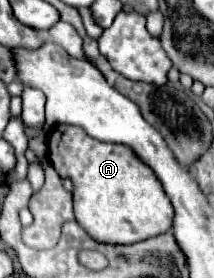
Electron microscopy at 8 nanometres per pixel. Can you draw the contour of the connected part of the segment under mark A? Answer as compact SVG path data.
M54 126L48 132L48 156L62 178L72 178L76 220L92 238L98 238L98 242L130 244L172 230L174 208L170 204L170 198L166 198L164 186L156 178L154 170L148 164L144 164L132 148L126 148L124 144L106 144L94 140L78 126Z

